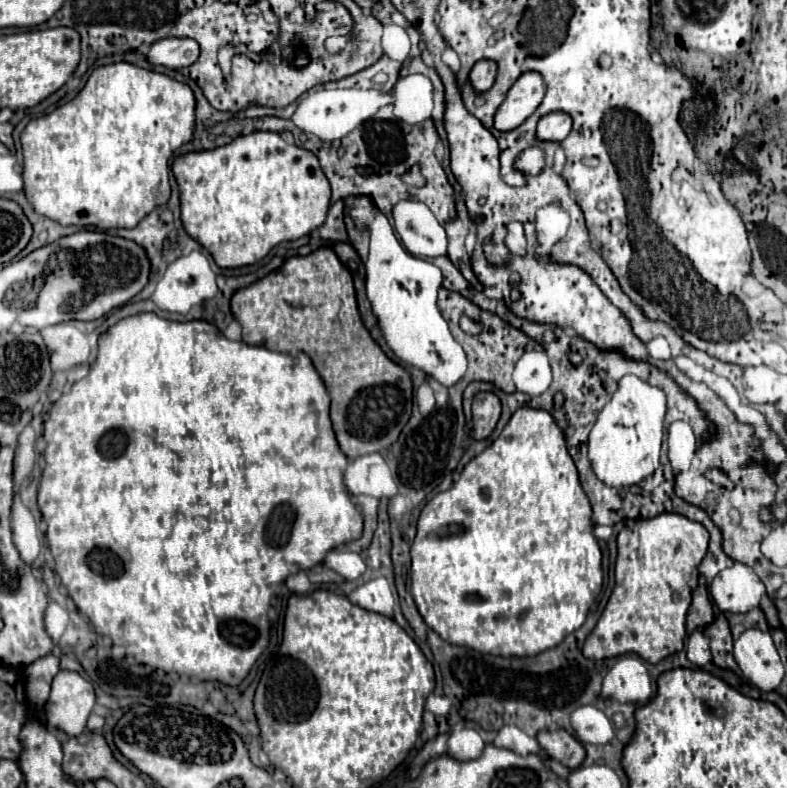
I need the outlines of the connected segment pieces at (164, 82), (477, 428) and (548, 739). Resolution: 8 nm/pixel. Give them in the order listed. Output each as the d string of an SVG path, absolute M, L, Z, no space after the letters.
M121 61L121 63L111 63L111 65L103 65L97 67L89 81L85 83L85 87L81 89L81 93L71 99L69 103L57 107L53 113L41 117L41 119L33 119L25 131L21 133L21 145L23 145L23 179L25 179L25 195L27 201L33 205L33 209L39 215L45 215L49 219L55 219L57 223L63 225L93 225L101 231L107 231L111 227L127 227L133 229L147 213L151 213L157 205L163 205L165 201L169 201L171 195L171 185L169 185L169 157L175 153L175 149L179 149L183 143L189 143L193 139L195 133L195 95L191 91L191 87L187 83L175 81L163 73L155 73L143 67L137 67L133 63Z
M477 393L473 399L473 437L485 439L495 429L501 415L501 401L495 393Z
M565 729L539 731L537 741L547 751L547 755L551 759L557 759L559 763L563 763L563 765L567 765L571 769L579 767L587 757L583 743L579 743L579 739L575 739Z

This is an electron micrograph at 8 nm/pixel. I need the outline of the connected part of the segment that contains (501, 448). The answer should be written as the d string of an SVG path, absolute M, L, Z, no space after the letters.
M531 407L517 409L509 419L509 423L505 425L505 429L501 431L501 435L483 453L479 453L465 465L461 479L449 491L443 491L437 497L433 497L421 511L421 517L417 523L417 537L411 545L411 559L413 559L411 595L417 603L421 617L445 641L475 649L479 653L503 655L503 657L527 657L559 645L569 633L573 633L583 625L583 621L587 619L589 607L593 605L595 597L601 593L601 585L603 585L601 549L593 535L591 513L593 509L579 483L579 473L567 451L567 439L563 435L563 429L547 411L531 409Z

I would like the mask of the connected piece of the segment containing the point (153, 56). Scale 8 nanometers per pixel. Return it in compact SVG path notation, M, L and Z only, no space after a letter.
M167 37L151 45L147 59L153 65L165 65L169 69L183 69L195 63L195 59L199 59L199 43L195 39Z

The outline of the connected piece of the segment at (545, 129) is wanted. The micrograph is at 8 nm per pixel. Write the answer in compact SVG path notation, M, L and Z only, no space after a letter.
M553 111L541 117L537 125L537 137L541 141L563 141L571 131L573 119L563 111Z

